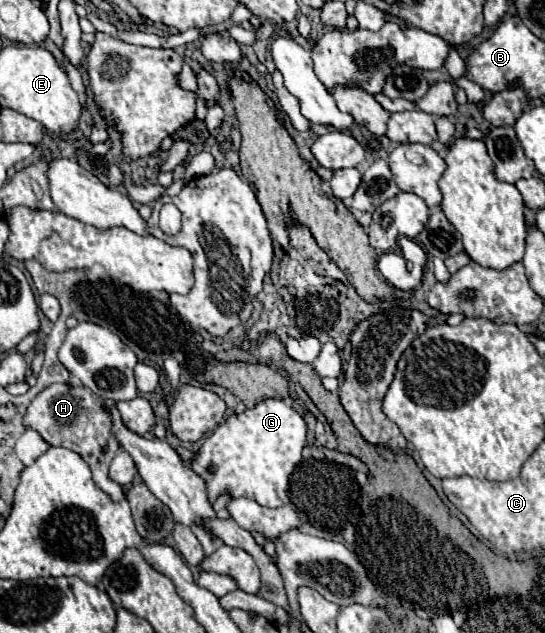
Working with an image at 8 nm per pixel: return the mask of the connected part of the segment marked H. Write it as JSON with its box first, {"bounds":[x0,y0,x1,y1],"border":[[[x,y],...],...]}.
{"bounds":[25,383,125,503],"border":[[[63,383],[47,387],[29,405],[29,409],[25,413],[25,425],[39,431],[49,445],[65,447],[65,449],[79,453],[85,459],[85,463],[91,467],[95,485],[101,491],[105,491],[115,503],[125,497],[123,487],[113,483],[107,475],[109,463],[111,463],[113,455],[117,455],[117,451],[119,451],[117,439],[113,439],[113,435],[111,435],[109,413],[105,411],[105,407],[101,407],[101,401],[89,389],[71,387],[71,385],[63,385]]]}

